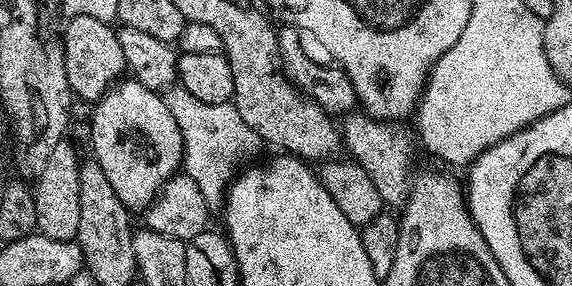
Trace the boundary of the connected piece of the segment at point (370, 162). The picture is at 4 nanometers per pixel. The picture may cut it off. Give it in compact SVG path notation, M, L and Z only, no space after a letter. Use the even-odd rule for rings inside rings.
M356 110L341 120L341 140L346 151L347 148L351 151L348 152L350 159L360 164L369 174L369 178L373 178L373 186L377 186L377 194L381 194L384 205L395 210L402 209L411 192L411 163L415 160L415 144L417 148L417 140L412 129L410 132L404 126L401 122L375 120L362 110Z

